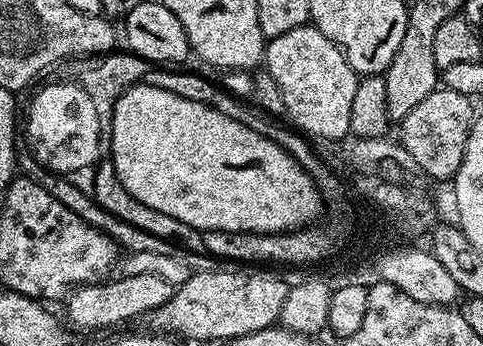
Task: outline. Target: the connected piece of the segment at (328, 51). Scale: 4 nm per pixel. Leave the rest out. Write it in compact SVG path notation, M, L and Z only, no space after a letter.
M314 23L270 37L265 44L265 70L277 82L277 90L285 98L286 115L298 131L316 141L348 139L349 114L361 76L352 70L343 49Z

